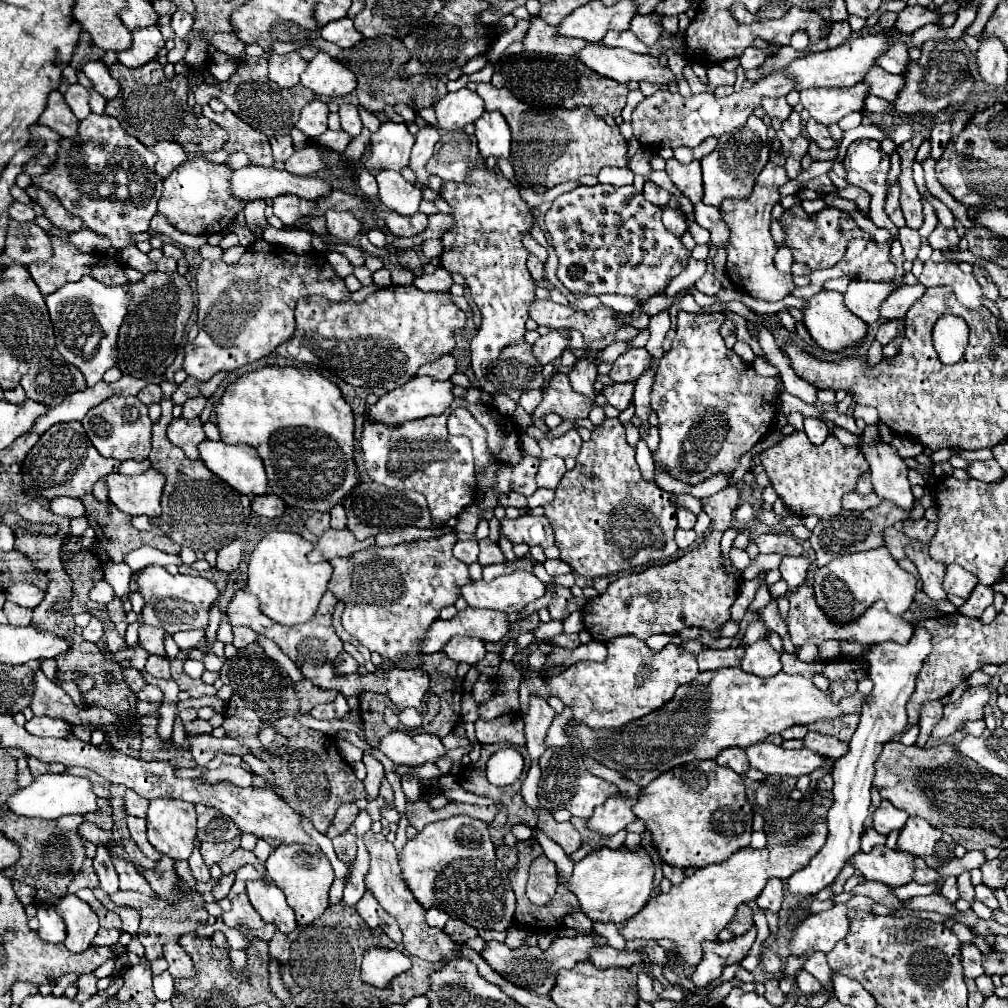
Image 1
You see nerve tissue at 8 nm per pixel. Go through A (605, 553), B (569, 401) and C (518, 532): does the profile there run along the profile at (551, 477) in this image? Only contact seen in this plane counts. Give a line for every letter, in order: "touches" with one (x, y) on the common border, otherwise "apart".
A: touches (560, 480)
B: apart
C: apart

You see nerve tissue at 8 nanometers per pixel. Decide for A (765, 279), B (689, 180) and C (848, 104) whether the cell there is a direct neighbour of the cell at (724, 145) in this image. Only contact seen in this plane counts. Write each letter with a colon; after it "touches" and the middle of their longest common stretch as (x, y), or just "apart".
A: touches (752, 188)
B: touches (701, 180)
C: apart

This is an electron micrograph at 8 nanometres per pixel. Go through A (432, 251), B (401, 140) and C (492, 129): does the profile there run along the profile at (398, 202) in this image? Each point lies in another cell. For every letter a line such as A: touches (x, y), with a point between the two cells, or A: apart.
A: apart
B: touches (389, 169)
C: apart

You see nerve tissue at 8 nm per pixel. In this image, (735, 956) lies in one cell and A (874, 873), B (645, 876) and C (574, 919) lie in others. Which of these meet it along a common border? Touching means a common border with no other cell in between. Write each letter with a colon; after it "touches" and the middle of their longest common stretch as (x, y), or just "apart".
A: apart
B: apart
C: apart

